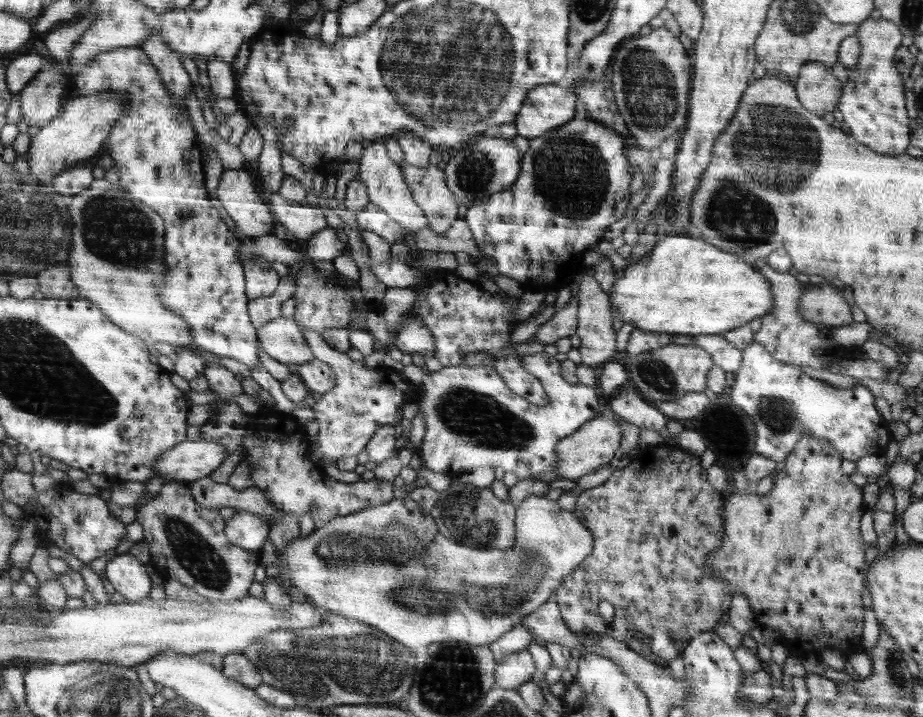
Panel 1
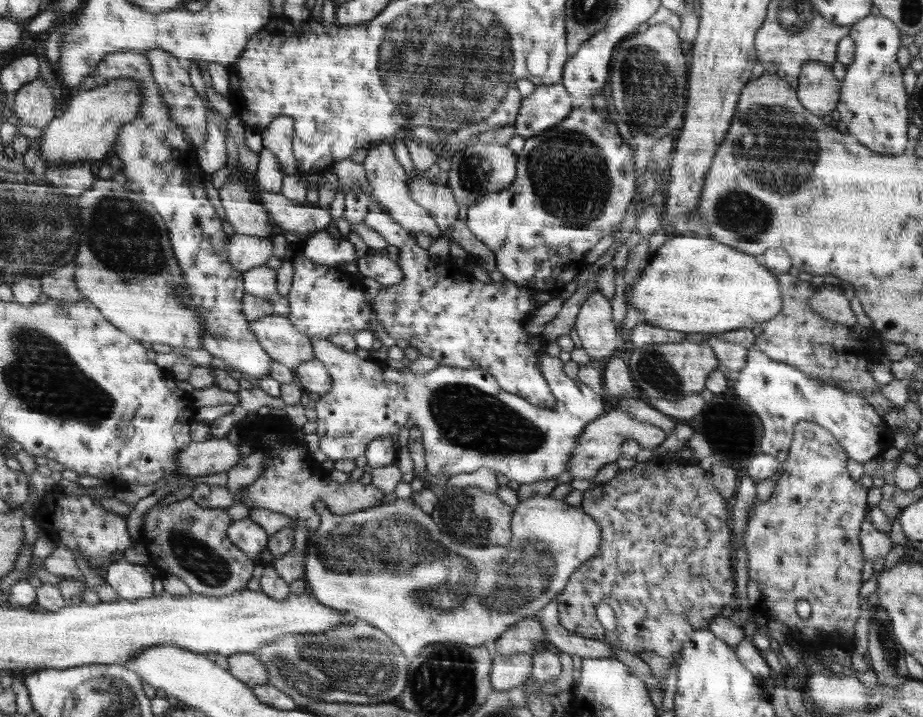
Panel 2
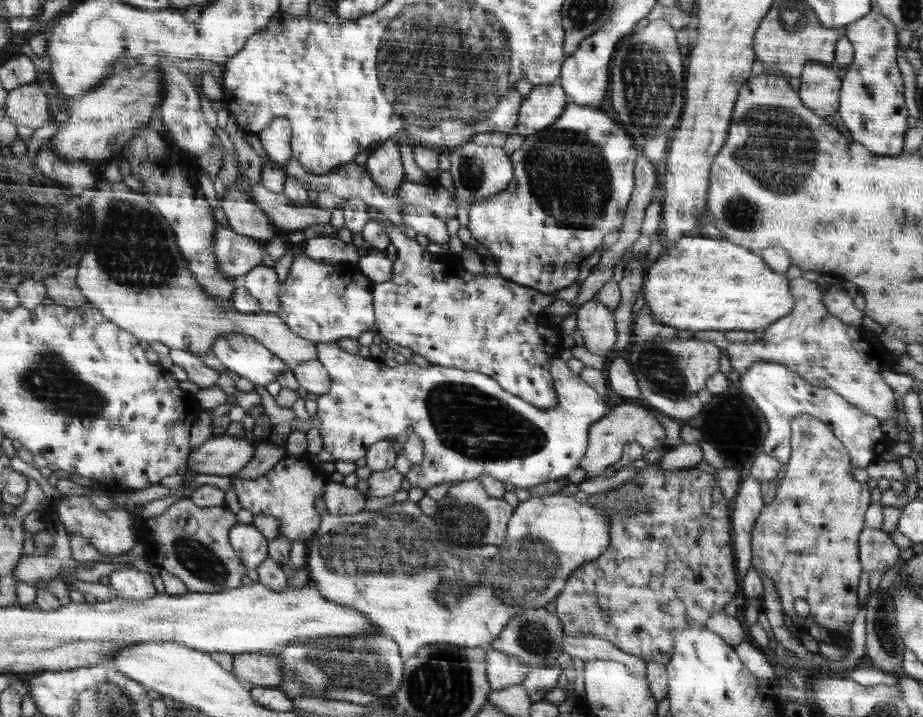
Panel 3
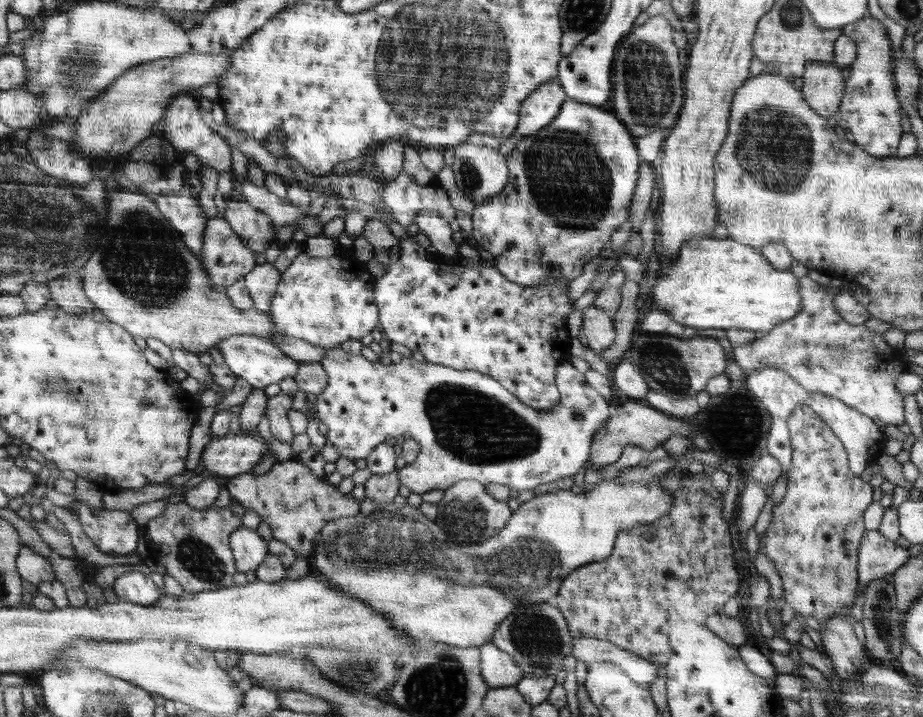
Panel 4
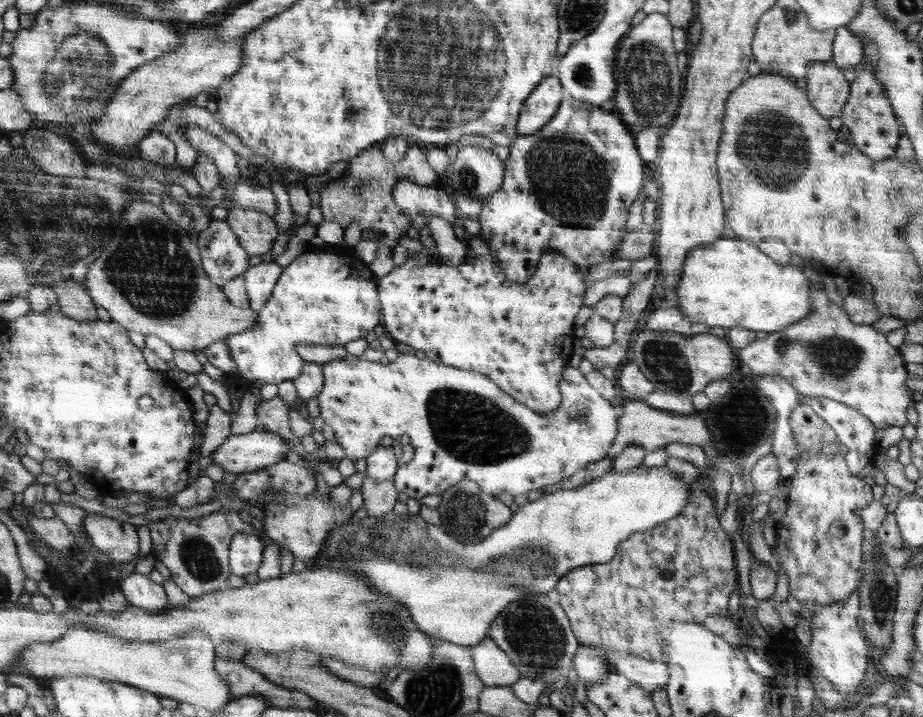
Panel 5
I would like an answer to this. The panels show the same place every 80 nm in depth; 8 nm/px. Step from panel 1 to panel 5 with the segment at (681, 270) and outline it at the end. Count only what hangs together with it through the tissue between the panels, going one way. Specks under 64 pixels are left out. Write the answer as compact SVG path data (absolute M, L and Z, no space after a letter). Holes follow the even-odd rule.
M723 238L716 243L708 244L706 247L695 248L688 255L686 264L688 272L684 272L684 284L679 284L678 290L669 299L670 304L678 304L686 320L690 322L702 322L708 326L742 326L748 330L757 332L774 332L784 330L788 326L807 319L814 312L812 305L811 286L806 286L806 276L798 266L778 264L772 261L766 253L762 253L756 245L748 240L736 238Z

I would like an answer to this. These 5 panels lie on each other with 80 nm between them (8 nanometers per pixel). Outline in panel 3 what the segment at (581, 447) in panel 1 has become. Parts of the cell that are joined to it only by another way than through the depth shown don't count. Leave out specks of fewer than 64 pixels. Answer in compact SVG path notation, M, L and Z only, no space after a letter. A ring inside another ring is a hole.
M623 403L612 409L608 416L600 419L589 432L586 454L580 459L578 468L584 471L586 477L603 475L611 465L621 460L623 448L626 444L637 442L645 451L663 446L667 440L666 427L658 416L650 409L633 403Z

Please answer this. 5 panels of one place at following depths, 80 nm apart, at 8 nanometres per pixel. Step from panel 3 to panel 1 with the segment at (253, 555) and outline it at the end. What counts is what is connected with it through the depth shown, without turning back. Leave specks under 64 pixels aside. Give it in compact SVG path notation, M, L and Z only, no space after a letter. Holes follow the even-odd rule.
M238 510L227 522L227 539L249 551L259 551L269 536L270 526L254 513Z

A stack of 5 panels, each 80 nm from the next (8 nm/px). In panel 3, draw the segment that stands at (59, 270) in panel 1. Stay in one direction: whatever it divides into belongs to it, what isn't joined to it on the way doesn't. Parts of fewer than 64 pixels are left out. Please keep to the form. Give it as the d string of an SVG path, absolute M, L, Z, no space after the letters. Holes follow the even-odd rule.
M68 268L64 274L60 272L50 279L43 280L47 295L54 304L76 308L88 303L87 298L77 287L76 268Z

